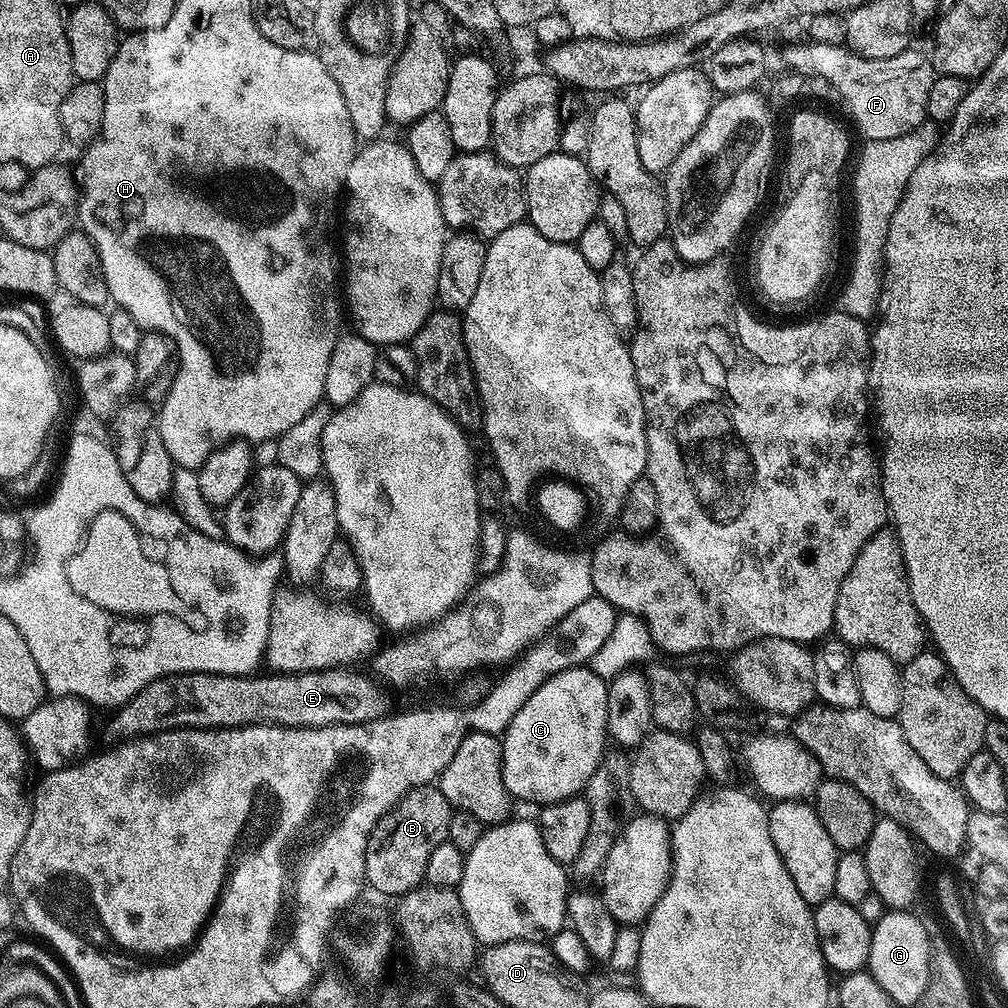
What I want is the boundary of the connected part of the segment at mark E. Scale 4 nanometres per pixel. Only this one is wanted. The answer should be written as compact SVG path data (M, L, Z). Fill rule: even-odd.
M351 667L323 668L320 672L295 674L253 674L251 676L227 676L209 672L183 672L163 676L138 690L111 713L112 721L104 730L108 742L135 740L138 736L153 736L156 732L168 732L171 728L246 728L249 724L279 724L282 728L325 728L331 724L365 724L378 720L389 711L384 692L375 684L371 675L352 672Z

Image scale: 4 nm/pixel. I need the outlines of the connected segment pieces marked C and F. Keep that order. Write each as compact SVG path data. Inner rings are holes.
M591 667L562 670L548 681L542 682L538 690L526 699L526 704L514 716L514 720L502 735L502 778L506 782L509 796L517 801L529 800L535 806L579 797L590 782L590 774L594 774L606 751L604 740L606 744L607 709L608 684L601 676L594 674Z
M793 43L790 47L787 47L789 53L787 67L793 73L800 73L804 76L835 80L836 87L840 88L845 96L848 96L849 103L852 104L853 111L856 112L856 118L863 125L864 132L868 133L868 135L879 137L896 136L896 133L909 131L912 125L928 116L927 99L934 79L934 69L931 59L925 53L923 56L920 52L909 50L898 54L894 58L864 60L847 46L807 43L796 45Z

